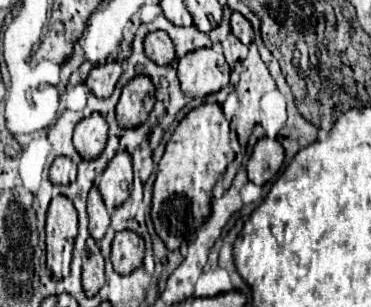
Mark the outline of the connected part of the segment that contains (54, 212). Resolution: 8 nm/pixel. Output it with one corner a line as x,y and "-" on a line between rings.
56,196
50,202
46,214
46,258
48,268
56,276
66,276
70,270
76,234
78,234
78,216
72,200
68,200
66,196

